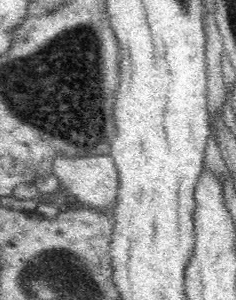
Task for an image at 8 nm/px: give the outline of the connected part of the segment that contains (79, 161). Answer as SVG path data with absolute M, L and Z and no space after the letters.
M58 154L52 162L52 167L54 167L55 183L64 184L80 202L103 211L110 211L116 206L120 183L112 155L82 157Z

